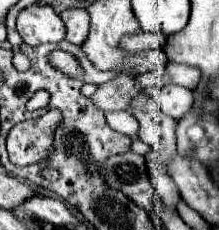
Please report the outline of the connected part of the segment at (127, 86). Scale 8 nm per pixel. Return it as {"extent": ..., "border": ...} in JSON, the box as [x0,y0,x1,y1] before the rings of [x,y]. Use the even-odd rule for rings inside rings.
{"extent":[92,76,138,112],"border":[[[116,76],[110,82],[104,82],[98,86],[98,90],[92,96],[92,104],[100,108],[102,112],[114,112],[114,110],[128,110],[130,98],[138,94],[138,88],[134,84],[134,78]]]}

